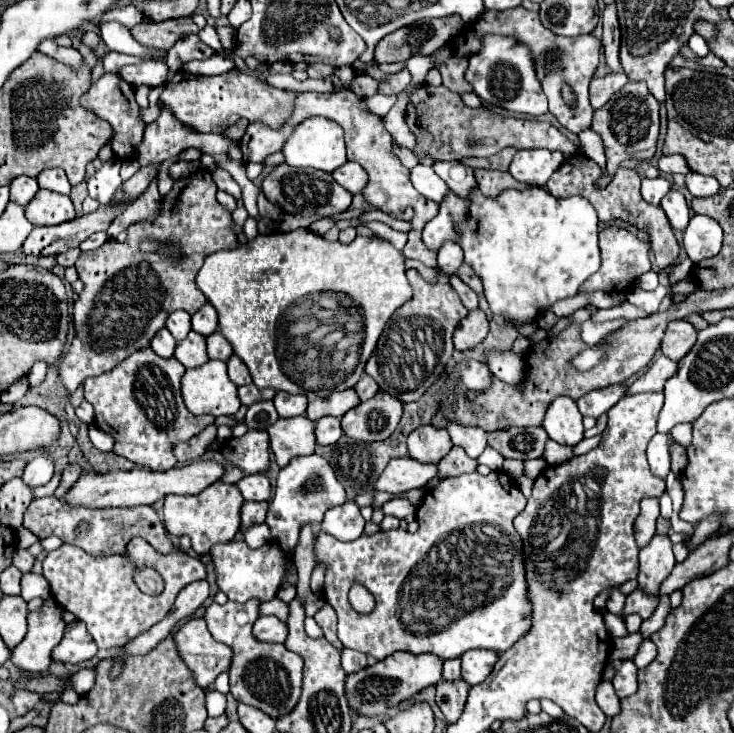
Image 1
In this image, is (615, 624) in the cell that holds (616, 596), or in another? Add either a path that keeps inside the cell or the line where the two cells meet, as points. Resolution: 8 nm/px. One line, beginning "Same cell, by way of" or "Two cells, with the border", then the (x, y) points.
Two cells, with the border (606, 611), (614, 613), (618, 616), (623, 616)

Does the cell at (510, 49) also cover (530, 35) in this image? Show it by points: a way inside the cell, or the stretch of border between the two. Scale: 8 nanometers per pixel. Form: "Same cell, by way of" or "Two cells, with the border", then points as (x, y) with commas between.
Two cells, with the border (468, 59), (481, 51), (485, 35), (495, 34), (498, 36), (514, 37), (529, 48), (537, 79), (541, 82), (541, 87), (545, 92)

